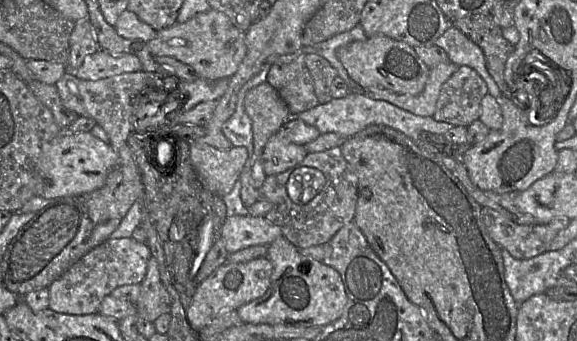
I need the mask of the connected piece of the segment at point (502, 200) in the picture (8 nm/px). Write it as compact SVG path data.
M459 161L453 171L469 194L482 206L494 209L517 224L540 224L528 213L521 212L513 202L513 194L498 194L478 188L470 179L467 168Z

